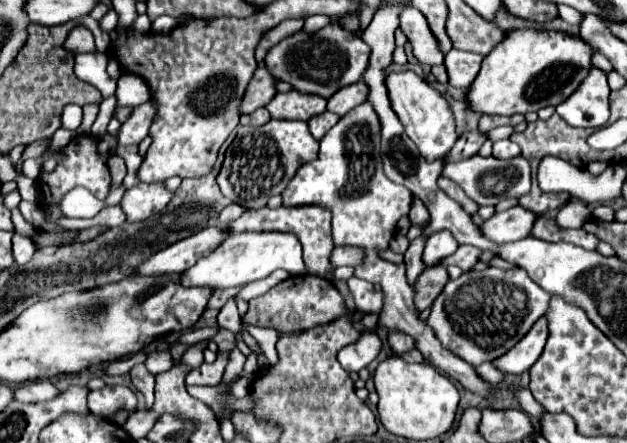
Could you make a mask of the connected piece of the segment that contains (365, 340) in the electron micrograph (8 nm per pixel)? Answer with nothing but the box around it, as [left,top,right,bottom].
[338,314,382,372]

